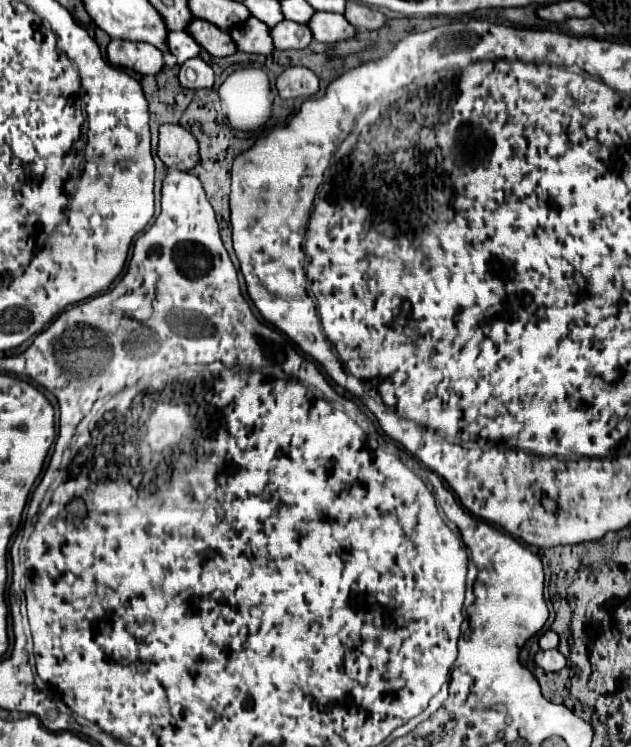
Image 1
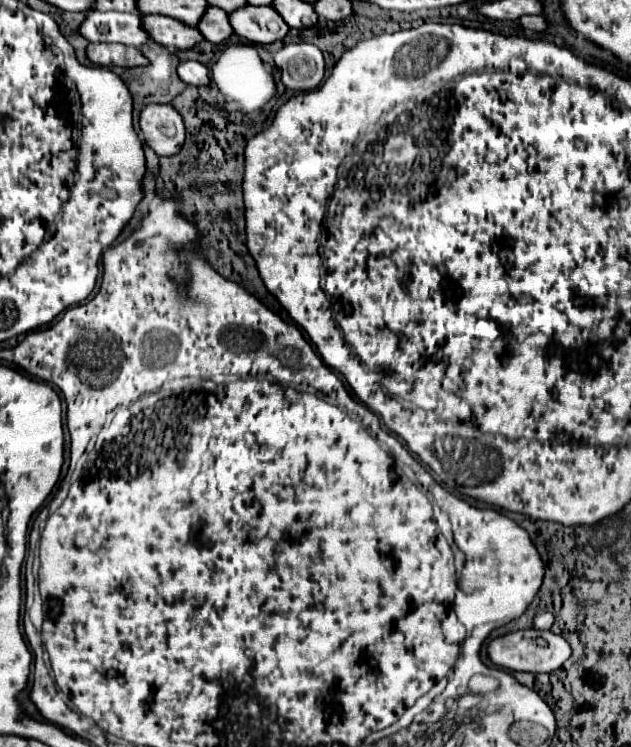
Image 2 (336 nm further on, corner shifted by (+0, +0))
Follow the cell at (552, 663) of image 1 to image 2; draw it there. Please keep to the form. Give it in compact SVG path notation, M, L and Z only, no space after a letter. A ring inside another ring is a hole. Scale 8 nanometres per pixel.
M524 629L516 633L508 633L504 637L498 637L490 641L488 645L488 657L494 665L510 669L510 671L528 671L528 673L552 673L560 669L568 657L572 655L572 649L568 641L552 631L536 631L536 629Z

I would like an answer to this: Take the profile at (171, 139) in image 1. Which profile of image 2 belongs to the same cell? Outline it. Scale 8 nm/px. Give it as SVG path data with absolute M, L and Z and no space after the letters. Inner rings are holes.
M148 105L140 113L140 129L160 157L172 157L180 153L186 141L186 127L180 113L172 105Z

